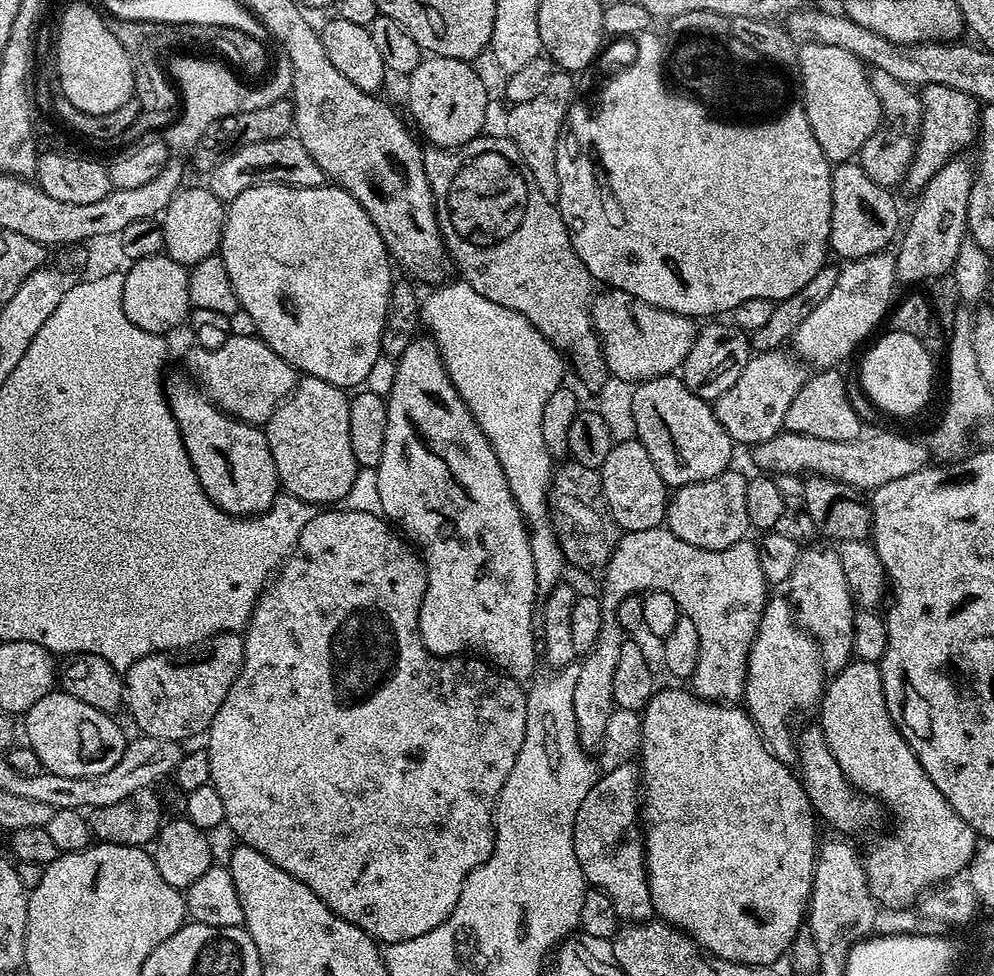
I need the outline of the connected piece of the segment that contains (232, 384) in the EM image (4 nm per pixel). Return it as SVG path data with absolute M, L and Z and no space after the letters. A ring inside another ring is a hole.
M231 335L218 350L209 352L192 346L188 352L188 368L195 383L217 408L244 424L257 426L267 425L276 407L292 393L298 379L296 369L278 358L278 354L274 354L257 335L250 338Z

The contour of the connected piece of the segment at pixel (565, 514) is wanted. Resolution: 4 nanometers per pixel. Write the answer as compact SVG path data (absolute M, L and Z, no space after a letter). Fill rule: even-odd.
M573 460L565 461L553 471L548 490L548 512L565 561L572 567L599 571L608 564L621 531L610 514L599 471Z

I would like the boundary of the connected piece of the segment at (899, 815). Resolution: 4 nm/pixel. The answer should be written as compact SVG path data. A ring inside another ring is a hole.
M853 659L840 672L835 673L827 681L824 695L820 698L819 712L818 723L824 729L824 737L834 758L838 758L842 774L846 774L846 778L857 792L875 797L886 809L890 826L892 822L892 836L882 837L862 856L872 898L877 905L883 907L884 904L888 908L908 908L911 904L913 907L925 892L946 880L959 877L967 869L976 854L978 833L953 810L950 802L946 802L938 786L930 782L914 750L910 750L906 738L902 738L902 734L896 729L896 723L886 710L882 678L876 664Z

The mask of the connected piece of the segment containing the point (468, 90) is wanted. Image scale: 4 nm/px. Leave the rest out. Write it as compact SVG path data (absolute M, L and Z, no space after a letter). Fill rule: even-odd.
M429 55L421 59L418 67L412 75L407 77L408 84L408 112L412 115L411 123L420 127L419 135L434 148L457 148L466 142L470 142L475 136L484 131L484 119L486 118L486 106L490 97L486 86L476 73L475 67L469 61L458 58L446 58L445 56Z

